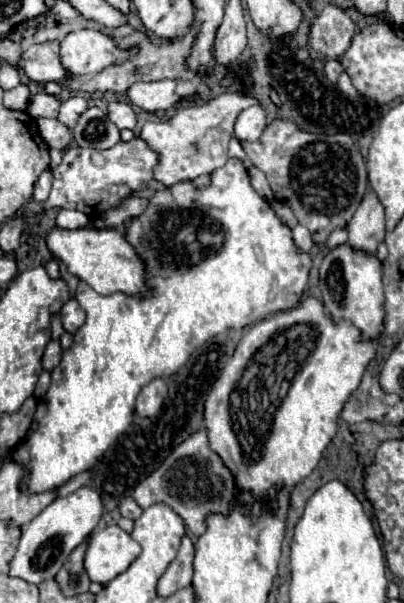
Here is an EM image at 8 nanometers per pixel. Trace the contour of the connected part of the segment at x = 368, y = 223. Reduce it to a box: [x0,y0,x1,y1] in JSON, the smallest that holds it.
[348,186,386,252]

